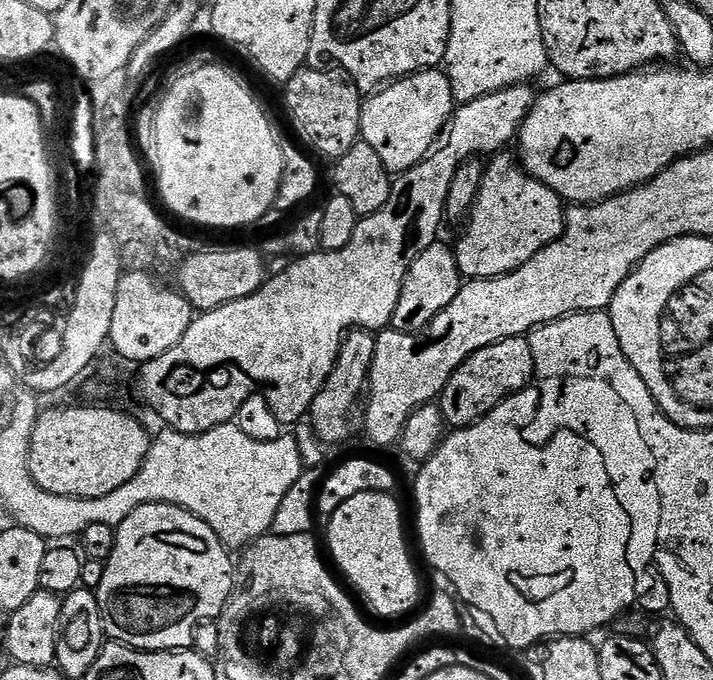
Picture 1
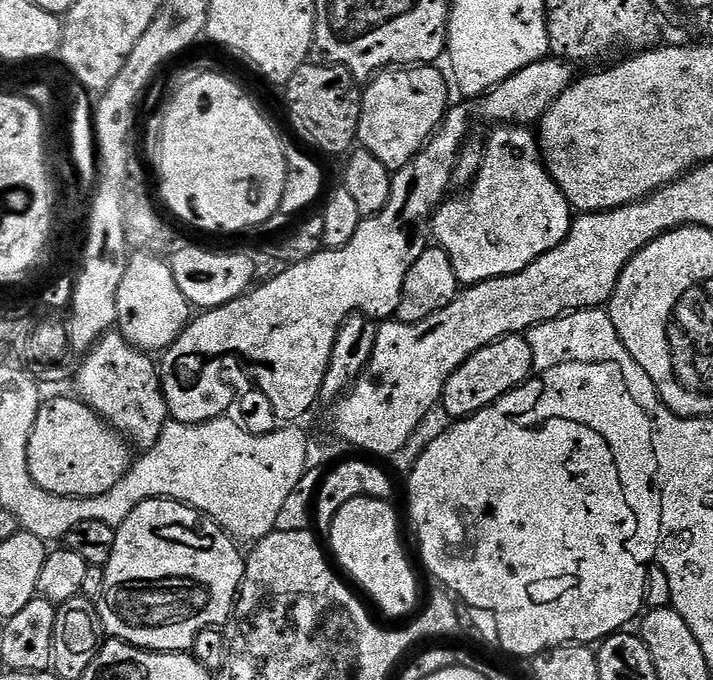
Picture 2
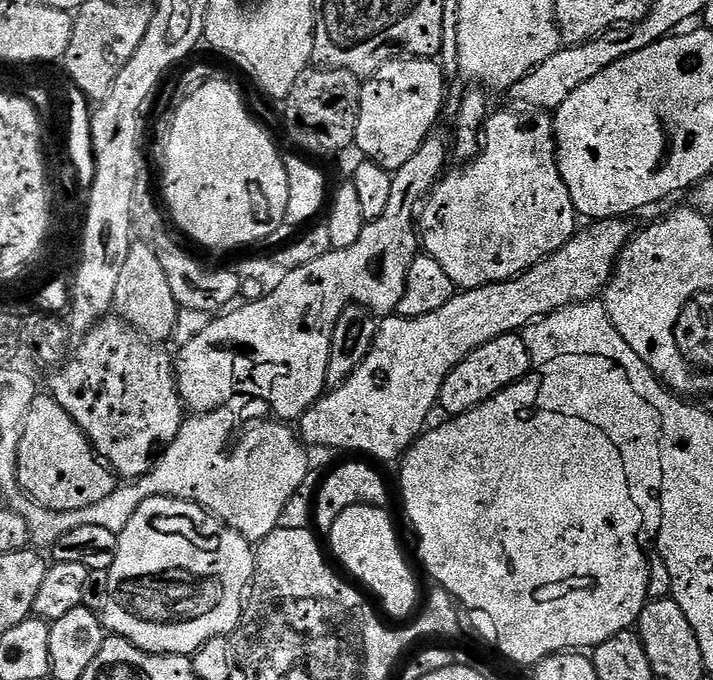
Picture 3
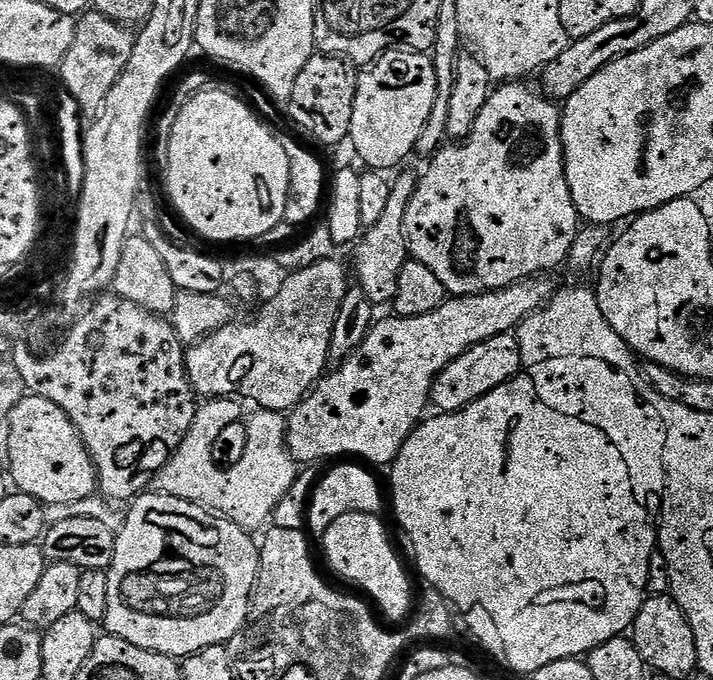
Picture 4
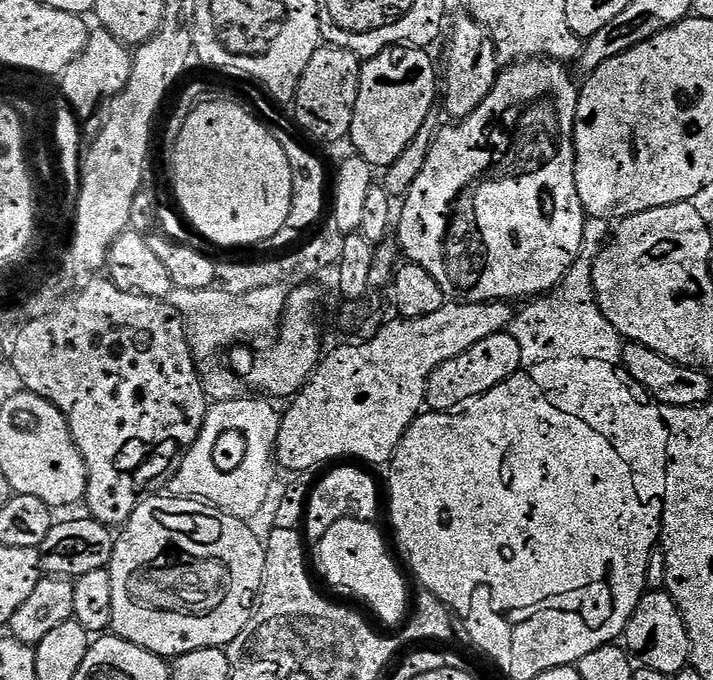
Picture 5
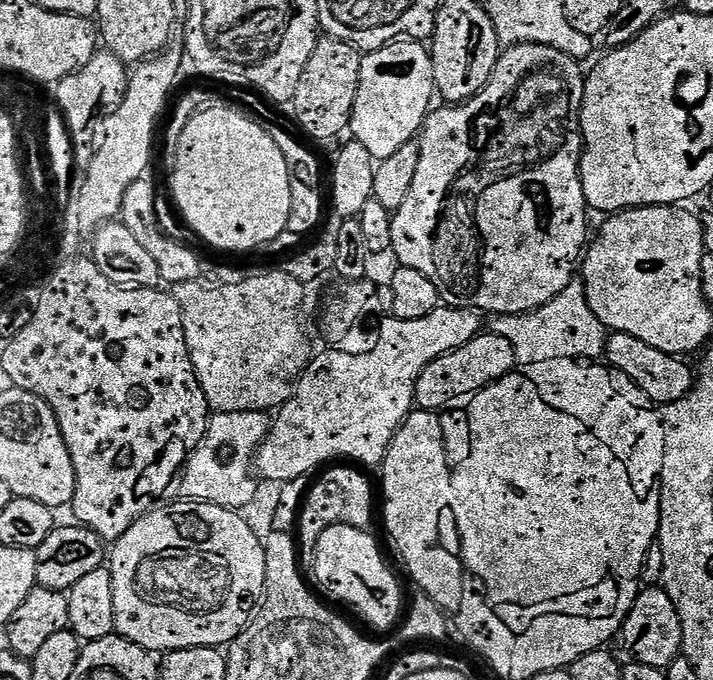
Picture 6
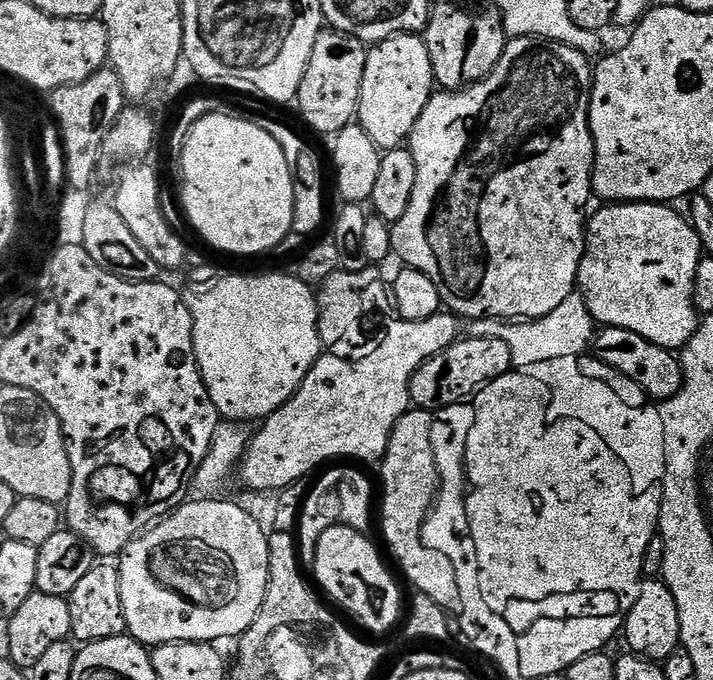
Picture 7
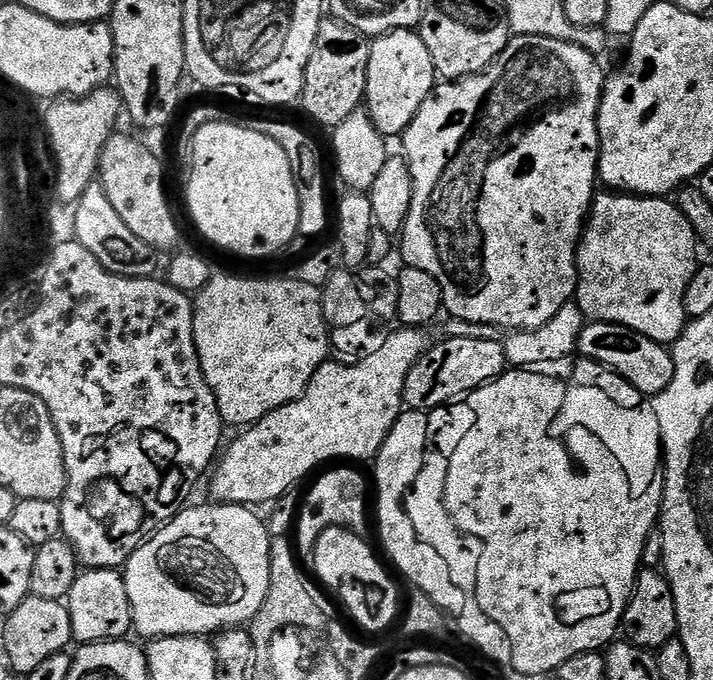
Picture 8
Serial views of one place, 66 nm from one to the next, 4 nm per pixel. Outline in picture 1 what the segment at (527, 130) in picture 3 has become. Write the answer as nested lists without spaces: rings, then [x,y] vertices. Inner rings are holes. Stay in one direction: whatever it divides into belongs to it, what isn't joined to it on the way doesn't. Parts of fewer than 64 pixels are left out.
[[[496,154],[487,161],[480,193],[466,217],[460,241],[454,244],[461,277],[468,280],[510,274],[564,233],[565,201],[550,186],[524,171],[515,155],[508,155]]]

